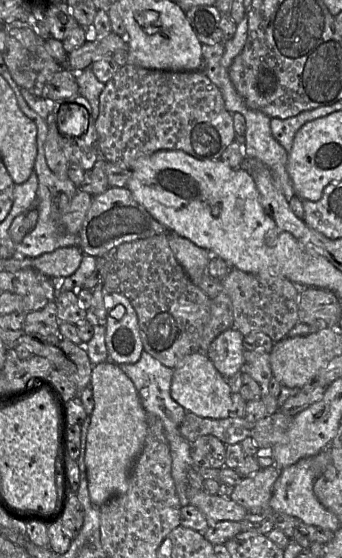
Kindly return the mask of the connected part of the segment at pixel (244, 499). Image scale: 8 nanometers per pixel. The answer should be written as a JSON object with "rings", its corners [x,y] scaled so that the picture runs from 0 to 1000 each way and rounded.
{"rings":[[[804,832],[763,839],[743,851],[711,857],[687,869],[675,885],[675,896],[713,909],[737,921],[798,921],[787,910],[787,898],[795,891],[798,871],[819,851]]]}

